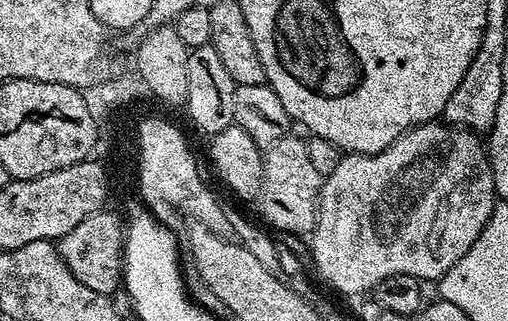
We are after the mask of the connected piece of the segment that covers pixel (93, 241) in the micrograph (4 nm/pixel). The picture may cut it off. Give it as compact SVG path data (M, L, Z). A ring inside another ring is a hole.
M104 208L85 216L73 232L58 239L59 254L65 260L65 264L85 284L85 288L93 288L93 292L114 295L115 289L120 289L123 281L123 235L125 222L119 218L110 208Z

